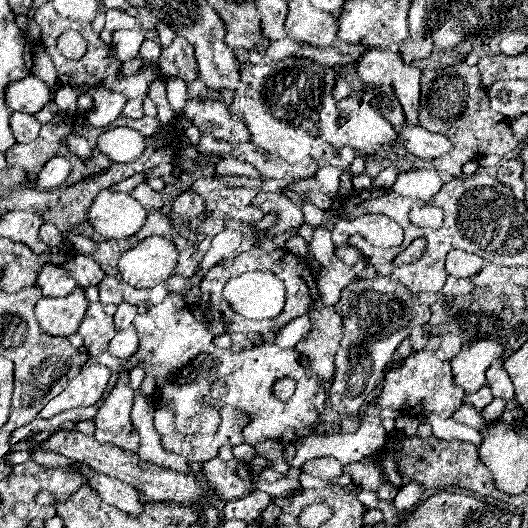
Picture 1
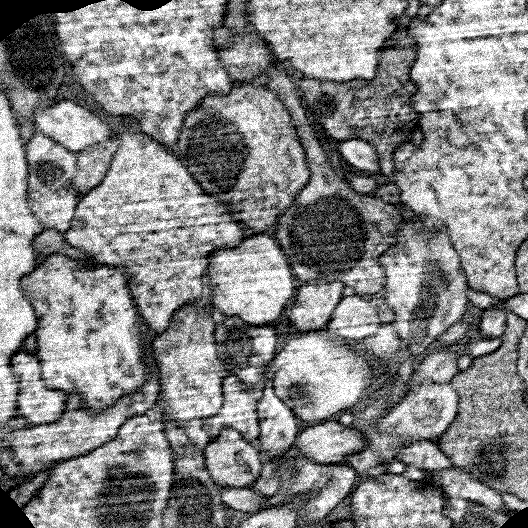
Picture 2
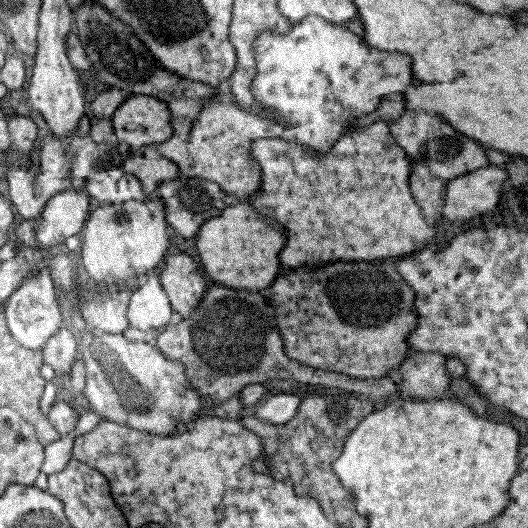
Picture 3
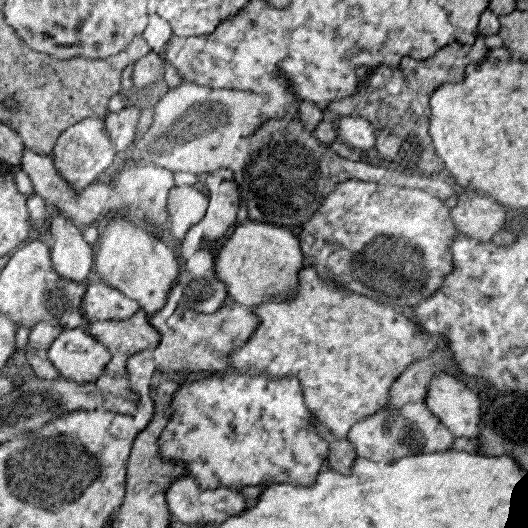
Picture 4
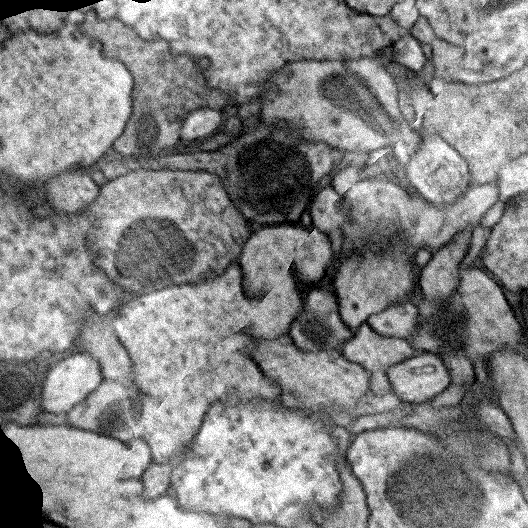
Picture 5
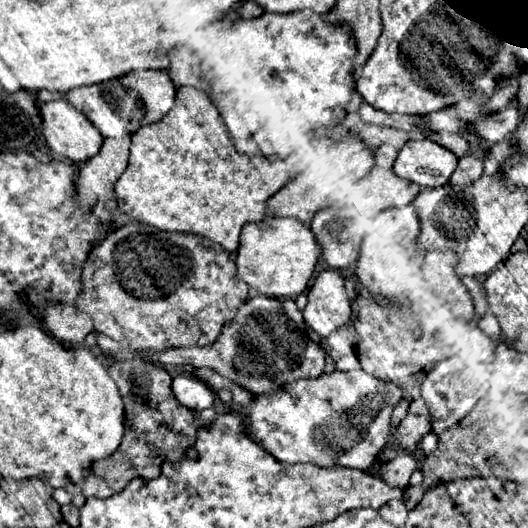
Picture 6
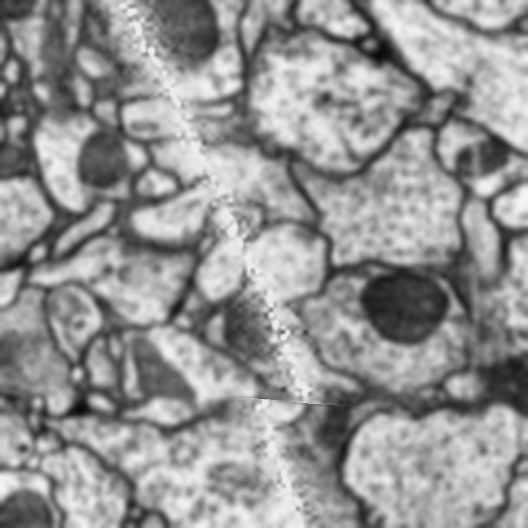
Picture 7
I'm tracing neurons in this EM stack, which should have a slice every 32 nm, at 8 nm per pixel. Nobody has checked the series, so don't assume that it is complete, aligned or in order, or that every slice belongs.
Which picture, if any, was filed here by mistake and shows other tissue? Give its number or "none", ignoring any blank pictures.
1

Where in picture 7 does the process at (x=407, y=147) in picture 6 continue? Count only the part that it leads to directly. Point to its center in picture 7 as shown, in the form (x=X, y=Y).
(x=158, y=119)

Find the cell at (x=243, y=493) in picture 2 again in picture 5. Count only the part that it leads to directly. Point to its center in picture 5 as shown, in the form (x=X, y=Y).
(x=452, y=395)

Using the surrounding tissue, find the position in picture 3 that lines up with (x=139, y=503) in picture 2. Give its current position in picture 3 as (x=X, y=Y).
(x=161, y=20)

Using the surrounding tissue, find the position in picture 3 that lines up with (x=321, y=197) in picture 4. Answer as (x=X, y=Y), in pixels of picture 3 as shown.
(x=273, y=334)

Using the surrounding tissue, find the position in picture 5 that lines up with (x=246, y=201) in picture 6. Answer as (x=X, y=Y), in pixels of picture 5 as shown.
(x=224, y=352)

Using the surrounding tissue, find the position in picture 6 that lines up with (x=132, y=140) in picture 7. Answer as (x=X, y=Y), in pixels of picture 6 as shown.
(x=434, y=188)

